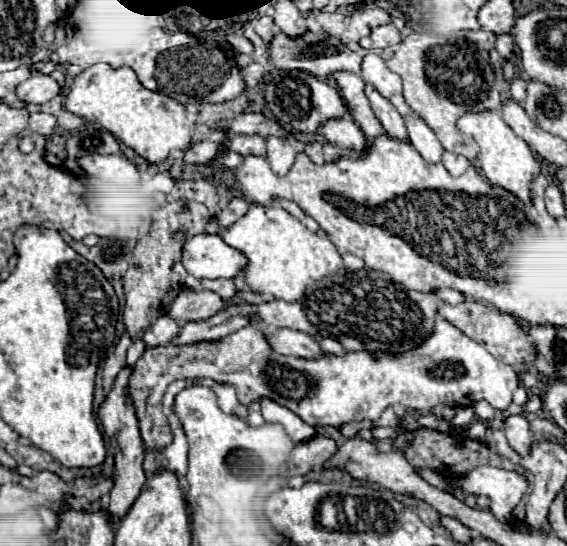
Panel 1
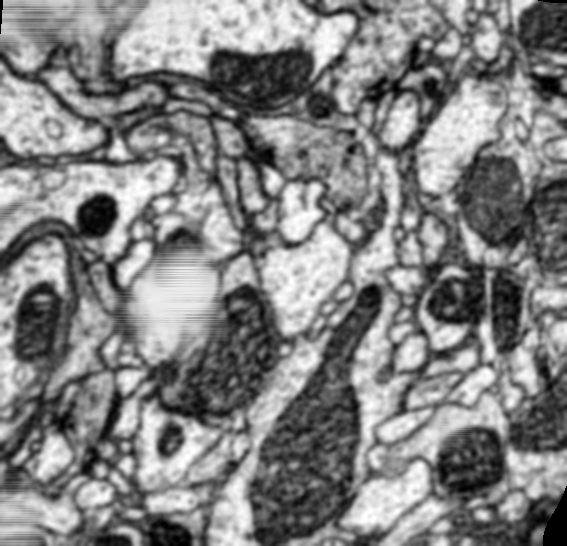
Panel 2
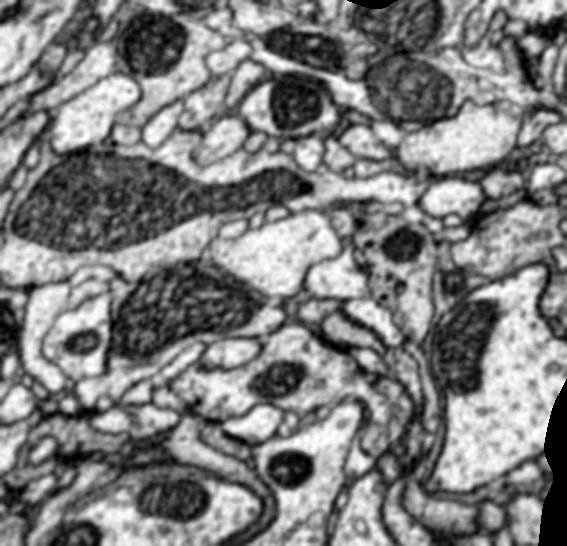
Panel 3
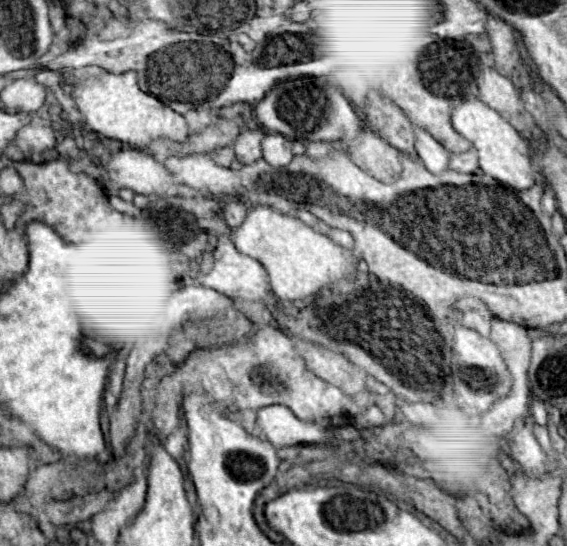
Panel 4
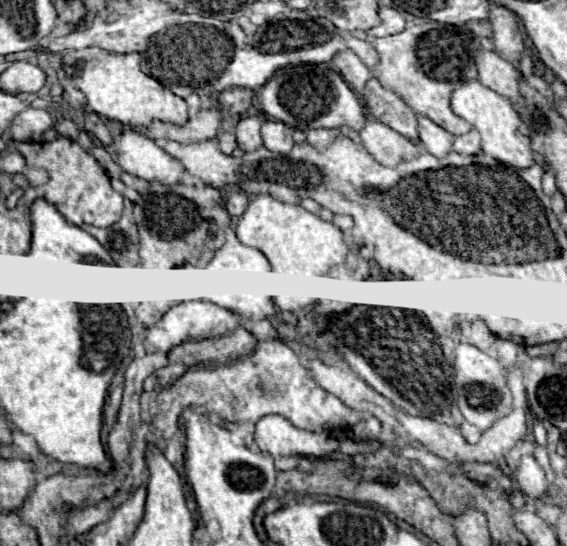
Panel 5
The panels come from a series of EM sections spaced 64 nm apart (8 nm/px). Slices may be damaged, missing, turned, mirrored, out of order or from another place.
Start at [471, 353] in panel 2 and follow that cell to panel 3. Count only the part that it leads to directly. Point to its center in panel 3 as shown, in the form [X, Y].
[247, 73]

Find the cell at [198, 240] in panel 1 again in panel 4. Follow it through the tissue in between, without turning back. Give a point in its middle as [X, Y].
[235, 275]

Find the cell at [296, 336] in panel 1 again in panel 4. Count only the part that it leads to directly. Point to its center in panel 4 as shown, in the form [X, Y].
[334, 369]

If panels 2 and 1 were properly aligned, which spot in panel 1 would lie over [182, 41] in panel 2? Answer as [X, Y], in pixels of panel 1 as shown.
[62, 395]

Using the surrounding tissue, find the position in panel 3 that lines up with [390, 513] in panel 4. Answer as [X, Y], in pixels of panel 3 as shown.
[138, 492]

